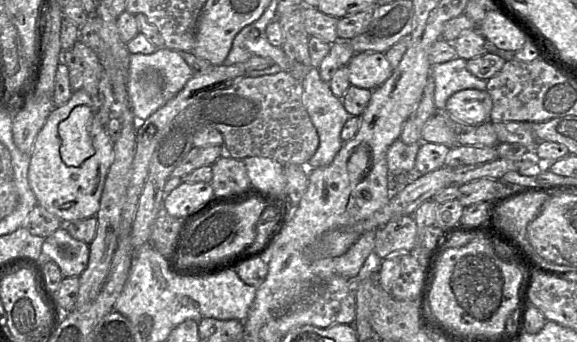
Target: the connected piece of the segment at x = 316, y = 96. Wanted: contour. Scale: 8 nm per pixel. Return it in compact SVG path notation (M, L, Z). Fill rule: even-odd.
M311 67L306 77L302 80L302 102L317 130L319 145L314 155L306 164L308 169L327 166L332 163L344 142L341 140L341 130L346 121L351 117L345 110L341 98L335 96L328 83L320 77L319 69Z

